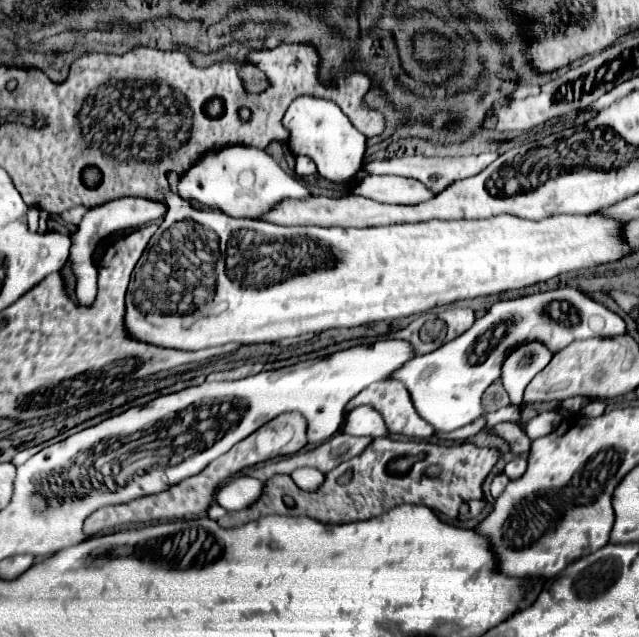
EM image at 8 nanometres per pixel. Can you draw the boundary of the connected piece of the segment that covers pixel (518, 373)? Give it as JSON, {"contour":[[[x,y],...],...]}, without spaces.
{"contour":[[[539,341],[521,343],[509,351],[501,365],[501,381],[513,405],[521,403],[521,393],[525,385],[541,371],[541,367],[547,367],[551,357],[553,355],[549,347]]]}

